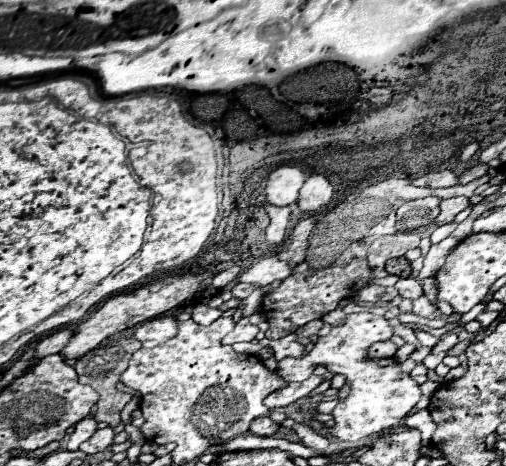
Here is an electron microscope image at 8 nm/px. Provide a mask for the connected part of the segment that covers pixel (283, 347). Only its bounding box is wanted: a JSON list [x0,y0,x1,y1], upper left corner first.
[268,333,305,361]

